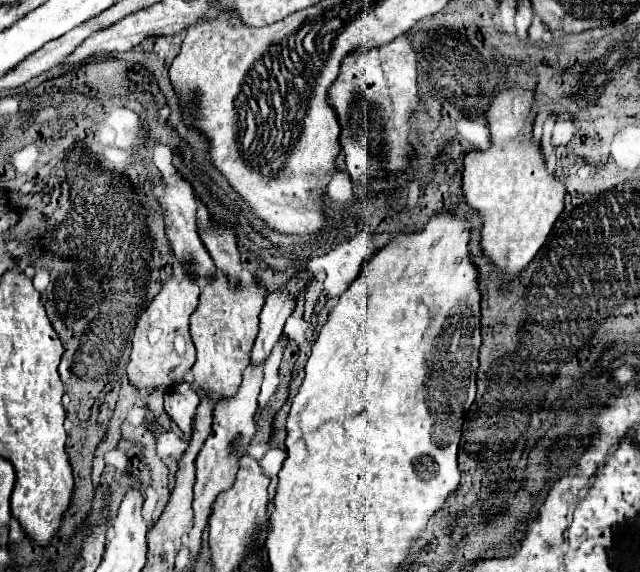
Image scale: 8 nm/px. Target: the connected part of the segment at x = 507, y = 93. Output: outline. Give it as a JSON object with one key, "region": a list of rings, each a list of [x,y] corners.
{"region":[[[504,60],[502,70],[506,82],[486,114],[492,144],[486,152],[468,152],[462,172],[464,200],[482,218],[480,248],[494,268],[498,288],[516,280],[540,252],[564,208],[566,194],[566,188],[548,174],[544,156],[532,142],[532,130],[524,134],[524,140],[518,140],[530,116],[534,76],[518,68],[514,60]]]}

